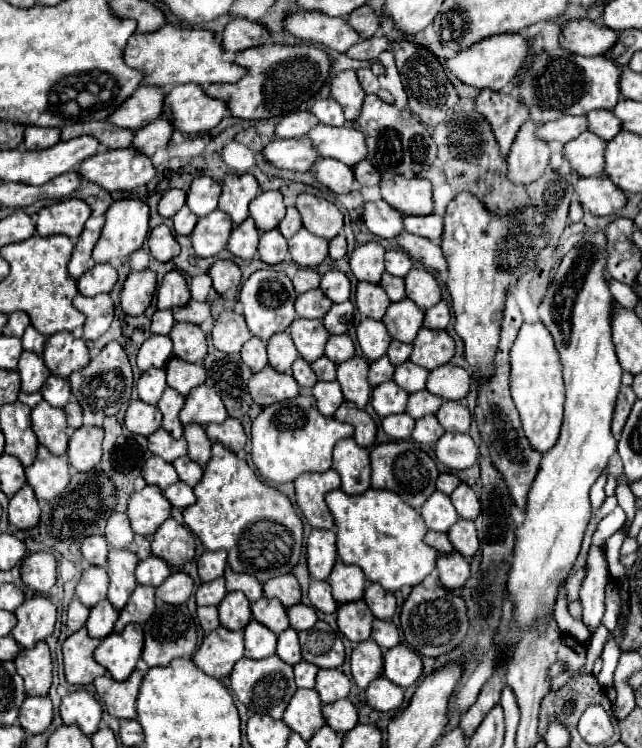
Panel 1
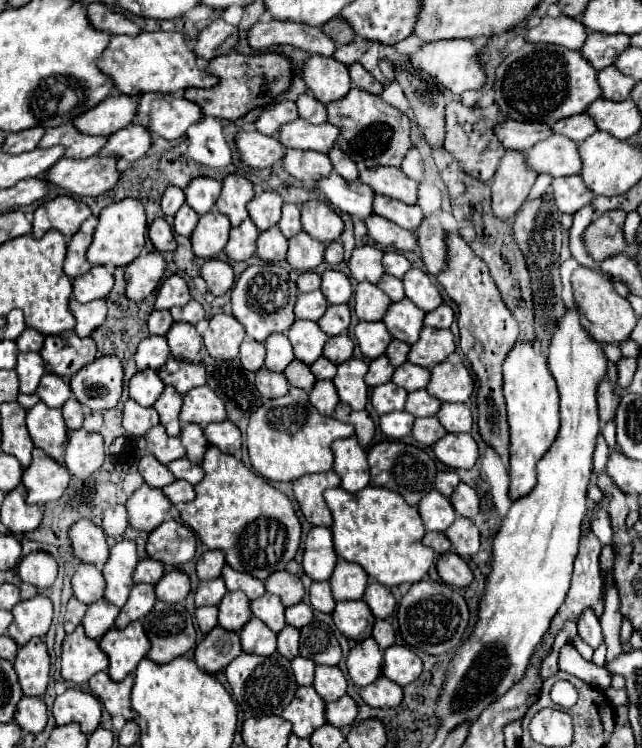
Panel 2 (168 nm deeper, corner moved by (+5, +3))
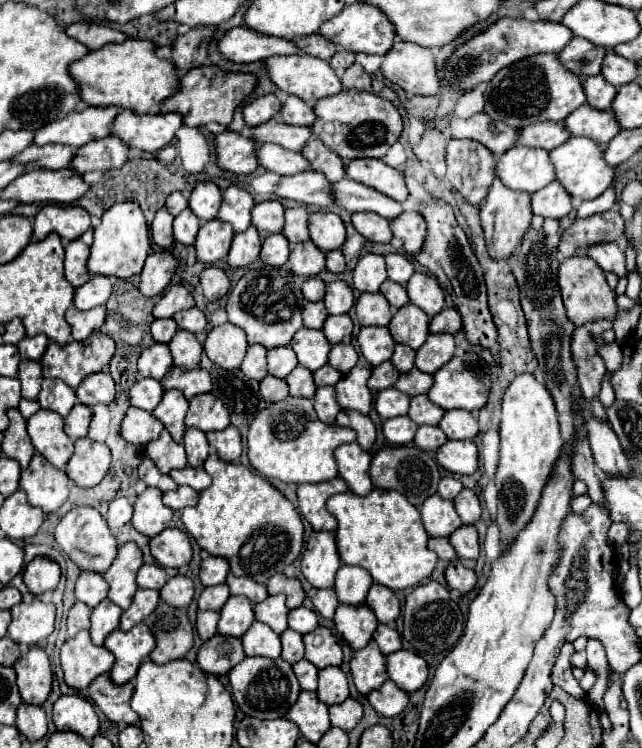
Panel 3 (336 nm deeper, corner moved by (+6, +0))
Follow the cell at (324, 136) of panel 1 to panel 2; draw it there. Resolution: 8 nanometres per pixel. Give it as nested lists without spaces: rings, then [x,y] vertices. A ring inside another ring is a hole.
[[[297,119],[295,123],[281,127],[279,141],[287,149],[313,149],[319,153],[329,153],[337,145],[339,135],[339,127],[333,127],[331,123],[311,125],[305,119]]]

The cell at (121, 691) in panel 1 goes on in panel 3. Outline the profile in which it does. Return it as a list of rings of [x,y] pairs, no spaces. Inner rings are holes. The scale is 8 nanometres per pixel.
[[[100,674],[88,688],[92,702],[106,714],[110,722],[124,722],[124,724],[138,724],[138,714],[130,708],[134,686],[128,684],[114,684],[110,674]]]

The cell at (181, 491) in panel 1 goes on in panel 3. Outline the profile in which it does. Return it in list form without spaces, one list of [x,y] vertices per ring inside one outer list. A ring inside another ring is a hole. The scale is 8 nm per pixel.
[[[180,486],[178,490],[164,494],[164,504],[172,510],[177,511],[188,506],[196,506],[198,498],[199,494],[196,490],[188,488],[188,486]]]

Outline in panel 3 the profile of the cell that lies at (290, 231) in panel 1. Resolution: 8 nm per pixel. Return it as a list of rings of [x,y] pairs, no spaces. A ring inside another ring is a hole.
[[[298,206],[298,208],[288,208],[286,210],[286,224],[282,234],[288,238],[290,244],[298,244],[308,240],[308,212]]]

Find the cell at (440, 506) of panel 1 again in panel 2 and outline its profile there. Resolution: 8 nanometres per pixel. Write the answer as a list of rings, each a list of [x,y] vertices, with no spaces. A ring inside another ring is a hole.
[[[435,489],[429,491],[429,495],[425,495],[425,499],[421,499],[419,515],[421,515],[427,531],[445,531],[457,517],[451,501]]]

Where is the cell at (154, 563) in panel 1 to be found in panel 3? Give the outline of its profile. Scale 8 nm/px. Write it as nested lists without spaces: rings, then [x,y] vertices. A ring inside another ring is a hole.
[[[144,564],[140,570],[138,570],[138,576],[136,576],[136,582],[140,588],[154,588],[154,590],[160,590],[166,582],[168,582],[168,574],[162,566],[158,564]]]

